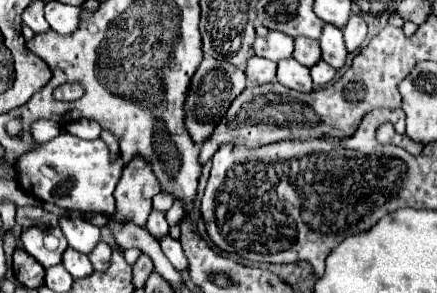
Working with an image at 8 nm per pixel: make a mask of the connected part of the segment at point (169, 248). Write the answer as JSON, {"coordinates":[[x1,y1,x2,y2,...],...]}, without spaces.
{"coordinates":[[162,235,160,239,160,245,162,245,162,251,164,255,170,259,170,263,178,269,178,271,184,271,188,267,188,261,186,261,186,255,182,251,182,245,180,245,180,239,174,239,170,235]]}

